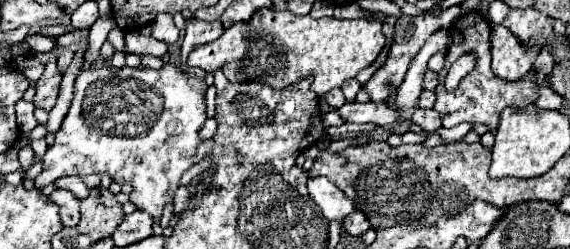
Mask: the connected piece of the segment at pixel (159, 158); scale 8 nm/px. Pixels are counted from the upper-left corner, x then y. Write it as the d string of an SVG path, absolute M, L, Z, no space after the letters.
M100 16L90 28L88 50L84 54L84 62L74 80L74 100L62 122L60 132L54 138L54 144L48 148L44 156L44 168L34 180L36 188L44 188L54 180L70 174L86 176L86 174L108 174L114 182L130 182L130 202L150 214L152 218L160 218L166 204L174 200L176 190L180 188L182 174L194 166L196 150L202 142L200 128L206 122L206 82L204 78L190 76L182 72L174 62L166 62L160 70L154 68L114 68L110 64L96 66L94 62L100 56L100 46L106 40L106 32L114 26L112 18Z

